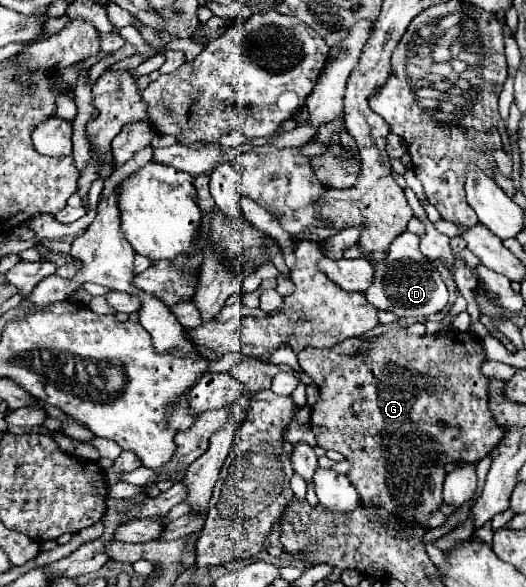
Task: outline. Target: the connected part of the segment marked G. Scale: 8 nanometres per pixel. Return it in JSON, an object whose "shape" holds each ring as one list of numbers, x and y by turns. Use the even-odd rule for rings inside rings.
{"shape":[[405,329,399,331,389,331,377,339,349,339,343,343,337,343,337,347,325,347,325,349,315,349,315,347,305,347,305,351,301,351,297,355,299,359,299,367,313,379,313,383,319,389,319,399,317,403,311,407,311,431,317,439,317,445,321,445,323,449,333,449,343,453,343,457,347,461,351,461,351,469,347,473,351,485,357,489,361,501,365,505,381,505,387,511,393,511,395,515,403,517,405,521,415,521,421,523,425,527,429,513,437,511,443,497,441,497,441,487,443,487,443,479,445,479,445,465,447,463,457,463,457,461,471,461,477,463,483,457,489,455,489,451,503,439,505,431,501,431,501,427,495,423,491,409,489,409,489,391,487,391,487,377,481,375,481,365,485,363,485,355,483,355,483,347,481,341,477,341,475,337,471,337,469,333,459,333,459,331,447,331,447,333,435,333,435,335,407,335],[359,347,363,347,363,355,353,357,351,353,355,353]]}

